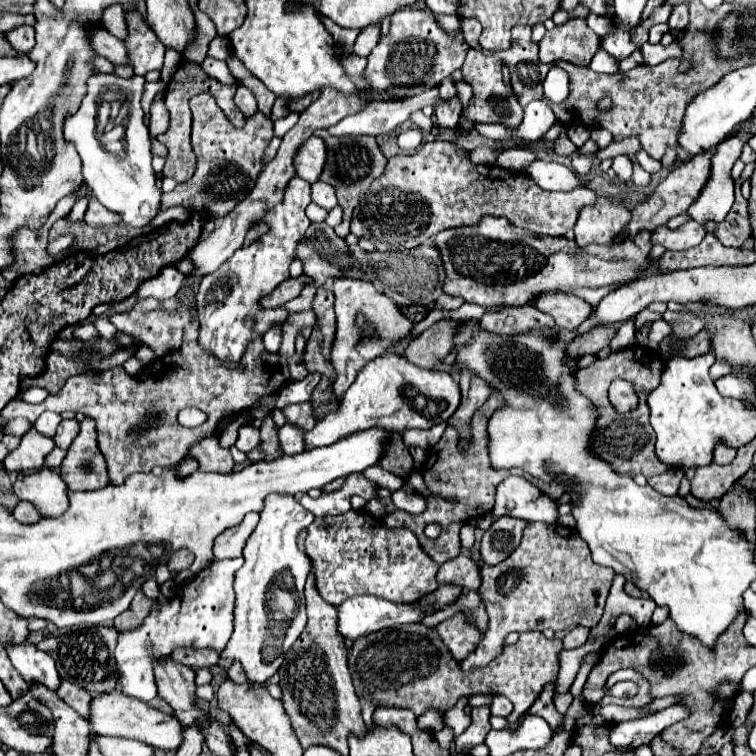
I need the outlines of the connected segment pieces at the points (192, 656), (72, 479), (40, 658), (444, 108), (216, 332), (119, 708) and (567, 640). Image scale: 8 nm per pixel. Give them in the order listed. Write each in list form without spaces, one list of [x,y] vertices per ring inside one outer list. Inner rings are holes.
[[[196,647],[176,649],[172,653],[172,657],[174,657],[174,661],[178,661],[182,665],[188,665],[188,667],[194,667],[194,669],[210,667],[210,665],[218,663],[218,659],[220,659],[220,655],[214,649],[196,649]]]
[[[90,417],[80,423],[80,433],[68,447],[68,455],[60,465],[60,473],[70,491],[90,491],[108,485],[106,461],[102,453],[98,453],[94,421],[90,421]]]
[[[4,643],[6,653],[14,665],[14,669],[28,683],[44,683],[50,689],[58,689],[60,675],[56,671],[56,663],[48,653],[42,653],[34,643]]]
[[[458,97],[450,99],[450,101],[444,101],[444,103],[438,103],[436,105],[436,125],[440,129],[456,129],[458,127],[458,119],[460,119],[460,103],[458,103]]]
[[[292,177],[284,199],[280,205],[276,205],[276,209],[272,209],[264,221],[270,225],[270,233],[266,233],[262,239],[258,239],[256,243],[252,243],[250,247],[242,247],[238,249],[230,259],[226,259],[214,273],[208,273],[200,285],[198,285],[198,293],[196,293],[196,301],[198,301],[198,321],[200,321],[200,335],[198,335],[198,345],[206,351],[210,351],[212,355],[216,355],[220,361],[240,361],[246,347],[258,339],[264,337],[268,329],[272,327],[280,327],[286,317],[288,311],[284,309],[264,309],[260,299],[266,297],[268,293],[274,291],[274,287],[278,287],[282,281],[288,279],[288,267],[294,261],[294,249],[296,243],[300,241],[300,237],[306,233],[310,221],[306,217],[306,207],[310,203],[310,183],[302,181],[300,177]]]
[[[118,691],[110,693],[100,693],[92,697],[90,701],[90,729],[98,735],[114,735],[114,737],[126,737],[126,739],[136,739],[144,741],[152,747],[160,749],[178,749],[182,741],[182,725],[176,717],[166,715],[152,705],[142,705],[142,701],[134,701],[132,697],[122,697]]]
[[[577,625],[564,639],[562,639],[562,643],[564,643],[564,649],[576,649],[576,647],[580,647],[580,645],[584,645],[586,643],[586,639],[588,639],[588,633],[590,629],[584,627],[582,625]]]

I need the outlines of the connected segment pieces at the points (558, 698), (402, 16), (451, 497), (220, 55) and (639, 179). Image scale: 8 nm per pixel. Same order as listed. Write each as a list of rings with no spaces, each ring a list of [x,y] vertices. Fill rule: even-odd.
[[[568,692],[564,694],[555,694],[553,700],[554,700],[554,705],[558,710],[558,712],[561,713],[562,715],[565,715],[573,701],[573,697]]]
[[[402,9],[390,17],[388,35],[380,37],[378,45],[368,55],[364,79],[370,83],[370,91],[374,93],[384,91],[394,99],[406,99],[410,95],[438,87],[442,79],[450,77],[456,69],[462,67],[466,51],[468,45],[464,43],[464,39],[458,37],[458,41],[450,41],[450,37],[446,37],[446,33],[438,29],[430,13],[422,13],[418,9]]]
[[[492,393],[486,403],[474,413],[472,417],[472,445],[470,445],[470,453],[462,455],[458,453],[458,431],[456,429],[446,429],[442,439],[428,451],[428,461],[422,467],[422,475],[424,475],[424,483],[430,491],[430,495],[426,495],[426,511],[420,515],[408,513],[408,511],[392,511],[386,513],[382,517],[382,523],[386,527],[408,527],[414,531],[414,535],[418,537],[422,549],[426,551],[426,555],[430,555],[430,559],[434,559],[438,565],[442,565],[446,559],[452,559],[460,553],[460,527],[464,525],[464,521],[470,521],[470,517],[478,517],[488,513],[494,507],[494,493],[500,481],[504,481],[512,471],[494,471],[490,469],[488,457],[486,457],[486,421],[490,419],[490,413],[494,413],[494,409],[498,407],[498,393]],[[424,521],[434,521],[436,525],[440,525],[440,535],[436,539],[428,539],[424,537]]]
[[[216,35],[216,37],[210,41],[208,55],[210,55],[210,57],[216,57],[216,59],[228,59],[228,57],[230,57],[230,43],[228,43],[228,37]]]
[[[634,161],[634,175],[632,175],[632,183],[634,183],[634,187],[646,187],[646,185],[650,185],[650,173],[646,173],[636,161]]]

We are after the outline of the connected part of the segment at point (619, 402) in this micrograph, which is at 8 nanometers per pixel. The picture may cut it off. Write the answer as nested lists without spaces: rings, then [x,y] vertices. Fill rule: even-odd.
[[[614,381],[614,383],[610,385],[608,397],[610,397],[612,405],[614,405],[618,411],[622,411],[622,413],[634,409],[634,405],[638,403],[638,397],[636,397],[636,393],[634,393],[634,387],[632,387],[630,383],[626,383],[626,381]]]

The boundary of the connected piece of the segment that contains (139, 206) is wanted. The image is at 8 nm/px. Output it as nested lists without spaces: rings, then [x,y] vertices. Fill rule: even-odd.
[[[96,73],[86,83],[88,89],[78,111],[64,119],[64,139],[76,147],[82,159],[84,183],[106,209],[120,213],[128,227],[148,225],[158,213],[162,195],[154,185],[156,175],[150,157],[150,137],[140,107],[142,85],[144,77],[138,75],[122,79],[112,73]],[[100,105],[108,105],[112,111],[102,111]]]

